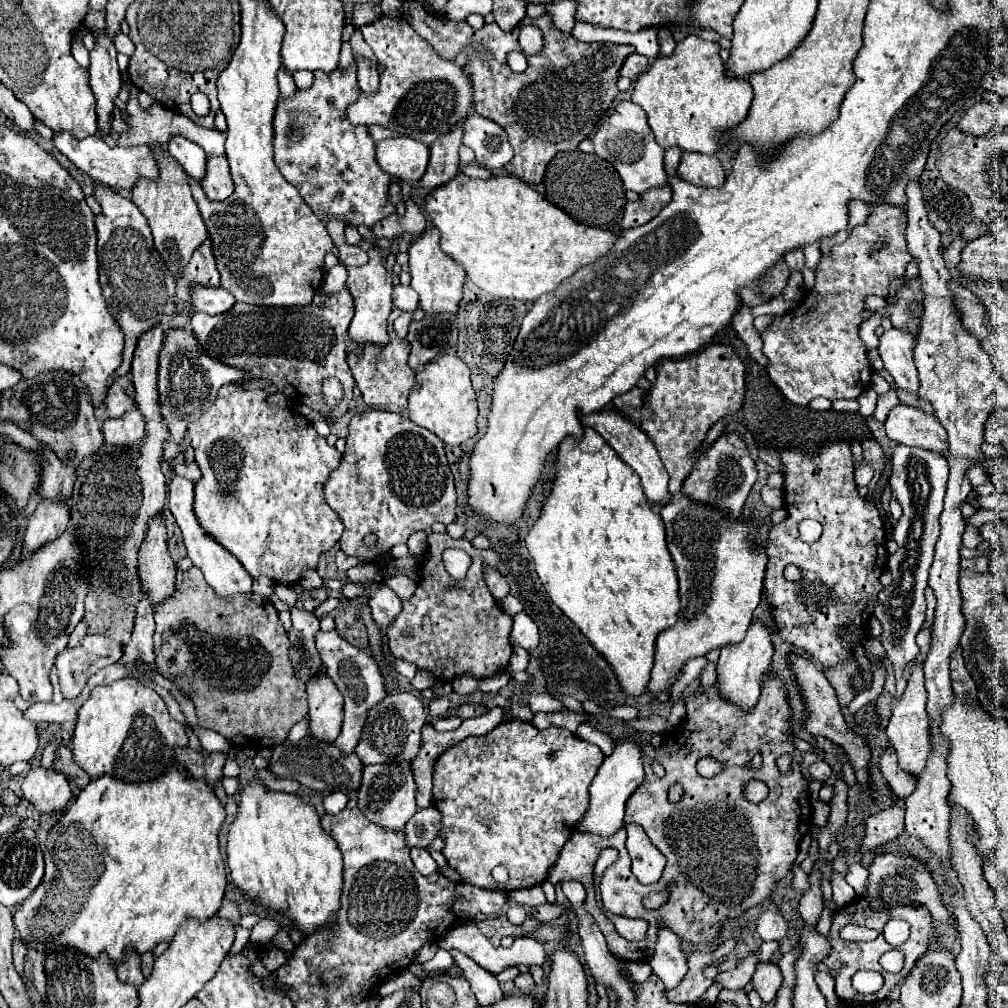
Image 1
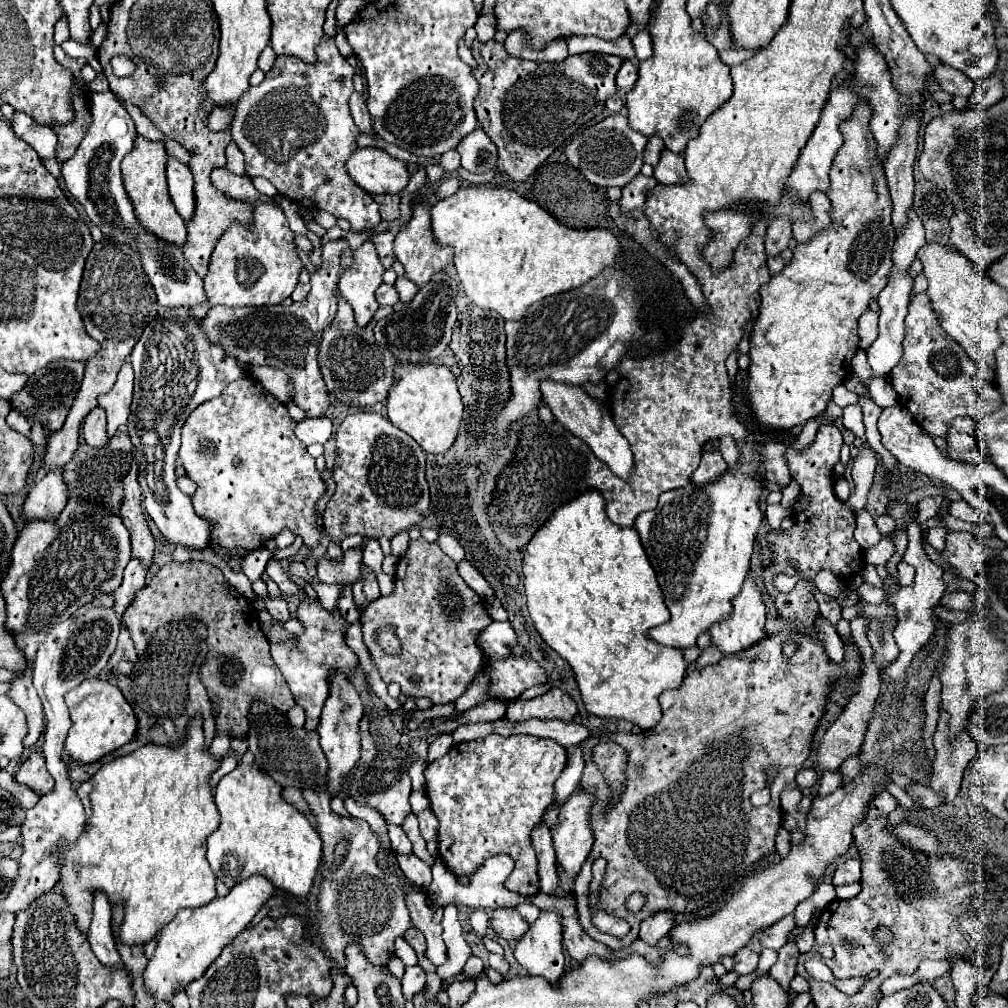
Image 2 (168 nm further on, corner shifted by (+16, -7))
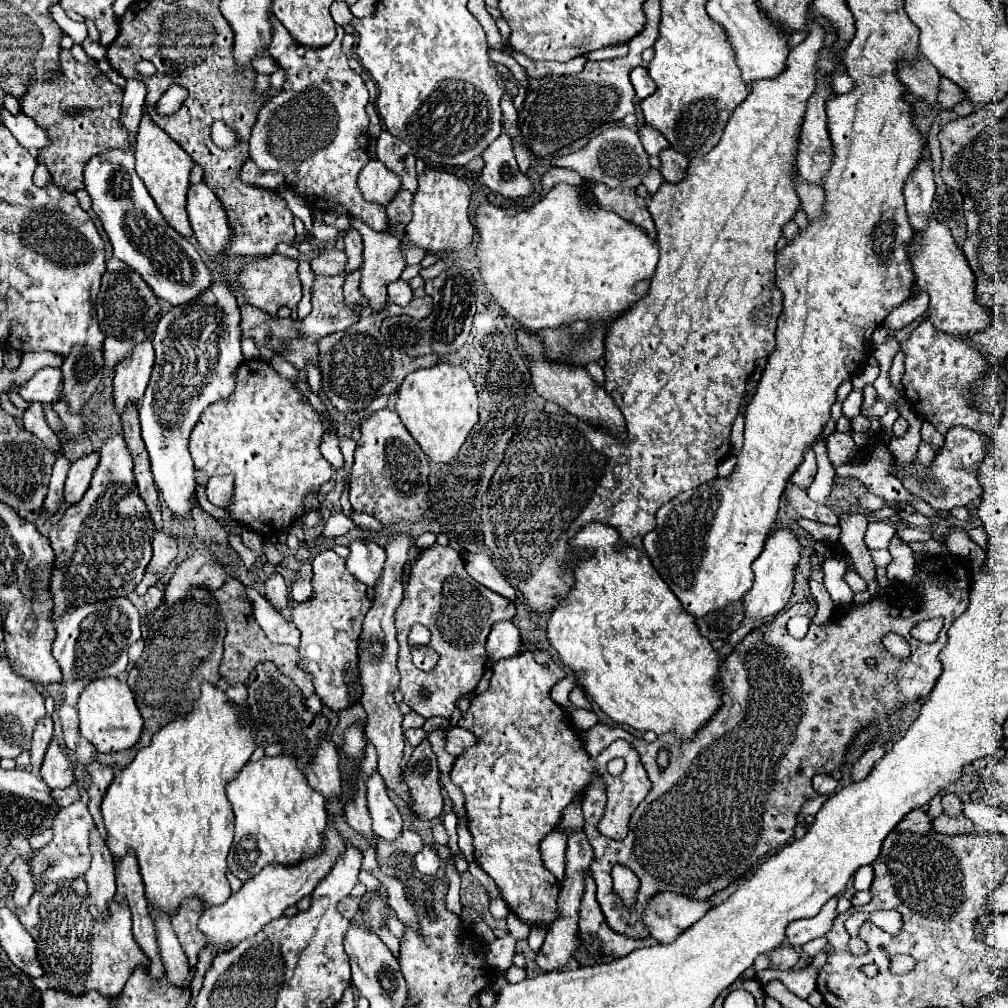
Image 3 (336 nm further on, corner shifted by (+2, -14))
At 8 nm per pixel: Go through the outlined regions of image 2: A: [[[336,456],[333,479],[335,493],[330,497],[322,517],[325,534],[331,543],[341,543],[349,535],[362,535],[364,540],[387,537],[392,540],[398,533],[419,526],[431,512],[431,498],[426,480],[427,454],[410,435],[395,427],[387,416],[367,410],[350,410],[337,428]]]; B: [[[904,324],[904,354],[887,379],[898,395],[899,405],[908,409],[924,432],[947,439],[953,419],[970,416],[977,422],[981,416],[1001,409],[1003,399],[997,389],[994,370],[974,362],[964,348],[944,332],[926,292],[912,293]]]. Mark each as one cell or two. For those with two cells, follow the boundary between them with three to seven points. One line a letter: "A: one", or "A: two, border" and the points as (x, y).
A: one
B: one

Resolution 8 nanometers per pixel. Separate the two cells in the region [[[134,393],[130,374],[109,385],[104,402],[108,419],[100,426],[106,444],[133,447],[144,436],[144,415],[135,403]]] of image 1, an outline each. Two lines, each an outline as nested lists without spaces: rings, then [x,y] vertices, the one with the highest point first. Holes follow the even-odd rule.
[[[125,375],[108,387],[108,395],[104,402],[108,419],[120,418],[132,407],[135,407],[135,388],[131,375]]]
[[[136,404],[122,417],[104,420],[100,427],[106,444],[133,447],[145,434],[144,415]]]

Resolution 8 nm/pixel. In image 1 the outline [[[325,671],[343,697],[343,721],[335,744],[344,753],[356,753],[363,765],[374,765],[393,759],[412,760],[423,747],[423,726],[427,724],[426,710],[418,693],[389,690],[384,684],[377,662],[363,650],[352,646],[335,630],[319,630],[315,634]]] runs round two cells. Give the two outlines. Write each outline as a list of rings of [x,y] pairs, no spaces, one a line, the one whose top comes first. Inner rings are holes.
[[[319,630],[315,634],[315,646],[318,649],[321,662],[325,666],[325,671],[336,683],[336,687],[343,697],[342,727],[335,744],[344,753],[355,753],[369,716],[369,710],[385,698],[389,687],[384,684],[383,675],[380,673],[374,657],[352,646],[350,642],[346,641],[345,637],[340,637],[335,630]]]
[[[402,688],[394,692],[392,689],[388,690],[385,698],[369,710],[363,734],[355,749],[363,765],[374,765],[393,759],[412,760],[420,753],[423,747],[423,726],[427,724],[426,710],[418,693],[408,690],[410,692],[404,692]]]

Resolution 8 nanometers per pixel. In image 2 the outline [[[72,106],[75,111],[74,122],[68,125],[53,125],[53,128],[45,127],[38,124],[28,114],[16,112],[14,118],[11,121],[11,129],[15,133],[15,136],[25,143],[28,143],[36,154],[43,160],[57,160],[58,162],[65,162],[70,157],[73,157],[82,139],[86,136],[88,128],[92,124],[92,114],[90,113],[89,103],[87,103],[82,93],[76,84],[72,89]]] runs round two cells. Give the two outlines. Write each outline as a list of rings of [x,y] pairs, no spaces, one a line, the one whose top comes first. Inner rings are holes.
[[[76,84],[73,86],[72,94],[72,106],[75,111],[74,122],[68,125],[53,125],[54,133],[56,133],[58,138],[58,162],[65,162],[74,156],[92,124],[89,103],[84,100]]]
[[[16,112],[11,121],[15,136],[28,143],[43,160],[57,160],[58,138],[53,128],[38,124],[28,114]]]

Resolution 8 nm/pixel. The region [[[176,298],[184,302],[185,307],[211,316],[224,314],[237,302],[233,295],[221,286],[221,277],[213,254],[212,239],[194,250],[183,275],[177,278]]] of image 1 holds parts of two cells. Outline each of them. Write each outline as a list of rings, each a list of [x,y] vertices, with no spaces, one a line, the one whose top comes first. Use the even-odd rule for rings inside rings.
[[[209,237],[197,250],[194,250],[183,275],[177,278],[176,298],[181,299],[190,311],[193,310],[193,304],[189,299],[189,289],[194,283],[203,283],[203,286],[211,287],[221,285],[216,257],[213,254],[212,239]]]
[[[194,283],[189,289],[189,299],[193,304],[193,310],[204,312],[211,316],[224,314],[229,307],[237,302],[233,295],[222,286],[203,286],[203,283]]]

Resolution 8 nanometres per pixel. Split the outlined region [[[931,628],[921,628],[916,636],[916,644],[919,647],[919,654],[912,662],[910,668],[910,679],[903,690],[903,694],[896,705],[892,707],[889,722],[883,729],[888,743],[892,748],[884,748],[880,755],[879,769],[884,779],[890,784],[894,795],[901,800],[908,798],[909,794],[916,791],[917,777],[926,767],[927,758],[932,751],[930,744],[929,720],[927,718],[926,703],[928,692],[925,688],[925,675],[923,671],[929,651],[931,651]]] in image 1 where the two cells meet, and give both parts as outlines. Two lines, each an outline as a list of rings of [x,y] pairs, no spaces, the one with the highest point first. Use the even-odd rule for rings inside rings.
[[[921,628],[916,636],[916,644],[919,647],[919,654],[912,662],[910,668],[910,679],[903,690],[903,694],[896,705],[892,707],[889,722],[883,729],[888,743],[897,752],[898,763],[904,771],[908,771],[914,777],[919,777],[926,767],[927,758],[932,751],[930,744],[929,720],[927,718],[926,703],[928,692],[925,688],[925,675],[923,671],[929,651],[931,651],[931,628]]]
[[[884,748],[879,760],[879,769],[884,779],[889,782],[894,795],[905,800],[909,794],[916,791],[917,777],[901,768],[900,763],[898,763],[897,752],[893,748]]]

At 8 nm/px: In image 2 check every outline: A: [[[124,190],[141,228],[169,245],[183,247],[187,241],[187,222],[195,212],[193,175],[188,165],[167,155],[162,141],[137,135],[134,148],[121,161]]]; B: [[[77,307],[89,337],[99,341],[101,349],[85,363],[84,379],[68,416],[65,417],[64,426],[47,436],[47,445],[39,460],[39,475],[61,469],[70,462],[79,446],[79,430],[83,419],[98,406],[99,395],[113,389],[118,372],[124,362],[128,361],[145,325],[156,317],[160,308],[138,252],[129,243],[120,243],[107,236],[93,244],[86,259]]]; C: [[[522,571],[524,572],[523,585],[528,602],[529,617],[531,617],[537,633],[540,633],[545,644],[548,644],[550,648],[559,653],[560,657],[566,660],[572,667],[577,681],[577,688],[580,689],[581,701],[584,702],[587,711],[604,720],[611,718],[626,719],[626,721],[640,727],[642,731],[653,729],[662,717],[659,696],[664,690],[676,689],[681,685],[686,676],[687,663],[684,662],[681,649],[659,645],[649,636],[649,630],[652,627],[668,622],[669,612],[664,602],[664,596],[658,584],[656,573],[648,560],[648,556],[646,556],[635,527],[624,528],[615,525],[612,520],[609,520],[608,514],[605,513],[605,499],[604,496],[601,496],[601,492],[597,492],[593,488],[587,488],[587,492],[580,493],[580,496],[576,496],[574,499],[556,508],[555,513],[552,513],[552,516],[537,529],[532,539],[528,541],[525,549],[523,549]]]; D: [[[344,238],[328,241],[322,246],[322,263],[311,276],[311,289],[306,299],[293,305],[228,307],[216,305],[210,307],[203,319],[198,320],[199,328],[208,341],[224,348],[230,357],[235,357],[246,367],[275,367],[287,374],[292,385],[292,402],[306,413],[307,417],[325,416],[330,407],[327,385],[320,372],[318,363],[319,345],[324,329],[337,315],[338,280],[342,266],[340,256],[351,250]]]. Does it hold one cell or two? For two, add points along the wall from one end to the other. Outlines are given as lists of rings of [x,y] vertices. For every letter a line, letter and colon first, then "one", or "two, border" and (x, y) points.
A: two, border (168, 156), (165, 163), (166, 186), (175, 210), (186, 222)
B: one
C: one
D: one

